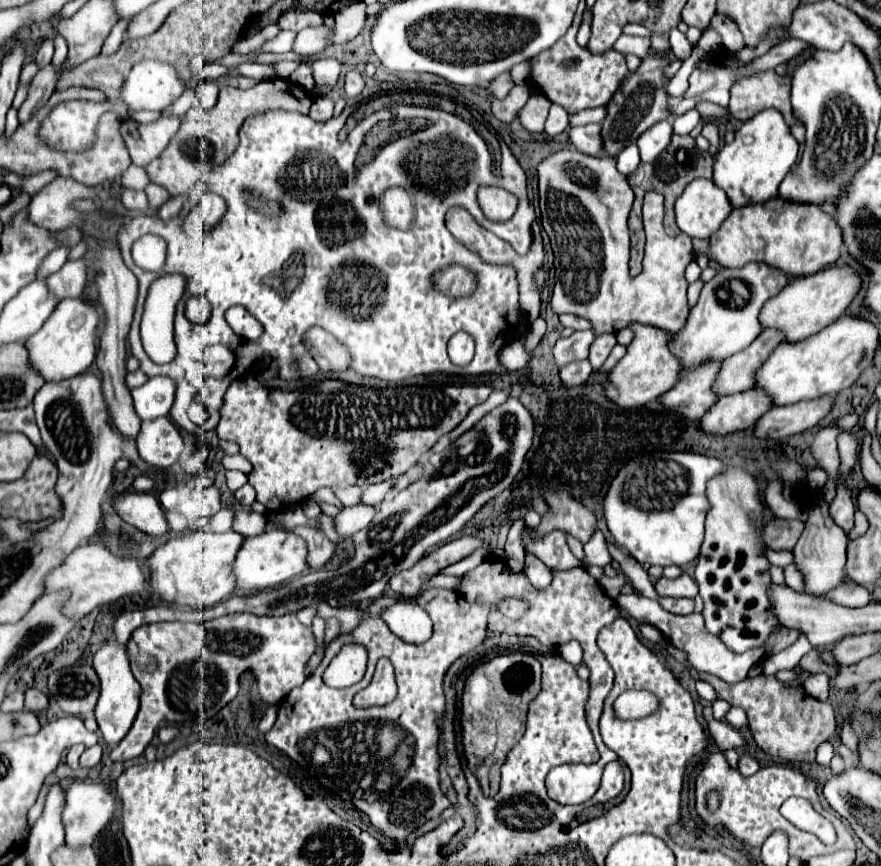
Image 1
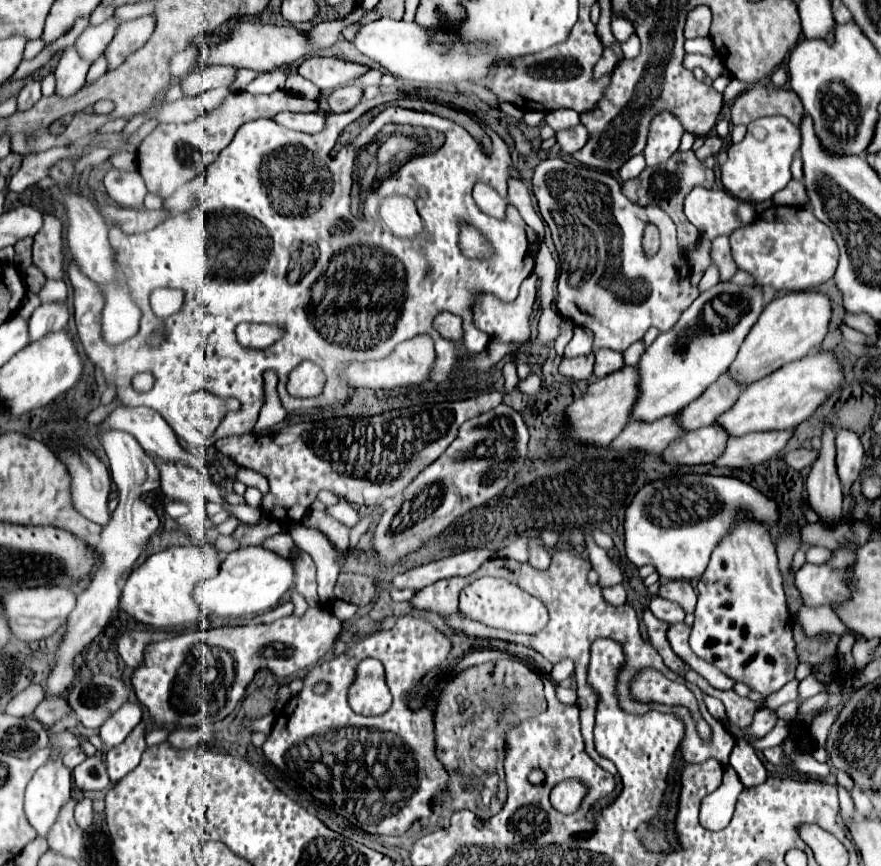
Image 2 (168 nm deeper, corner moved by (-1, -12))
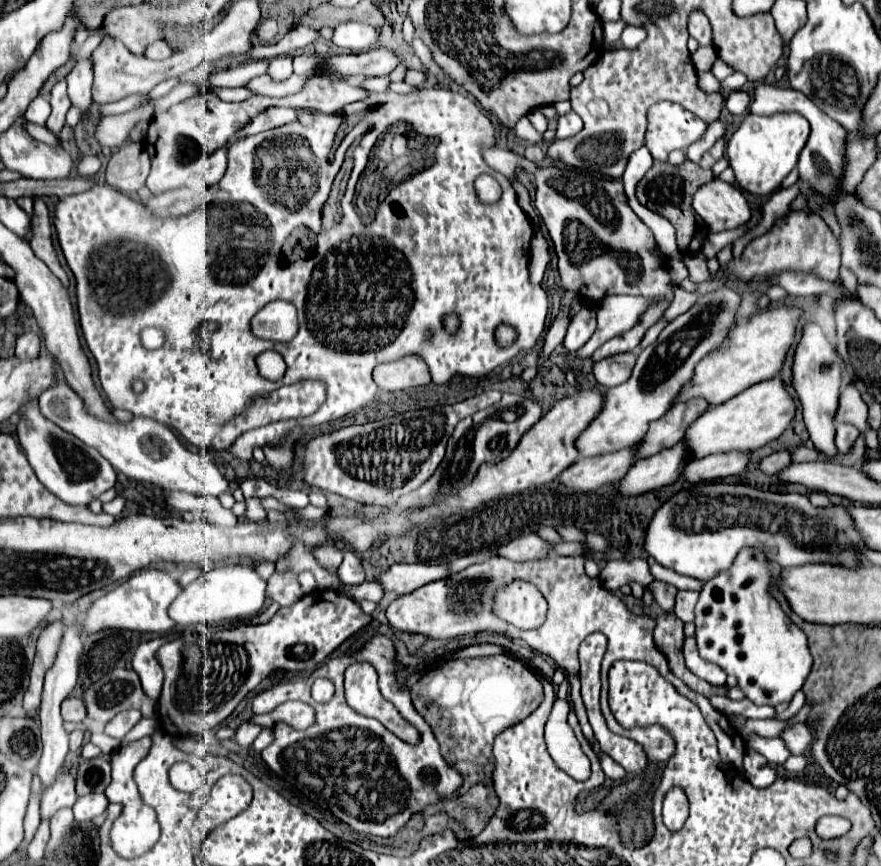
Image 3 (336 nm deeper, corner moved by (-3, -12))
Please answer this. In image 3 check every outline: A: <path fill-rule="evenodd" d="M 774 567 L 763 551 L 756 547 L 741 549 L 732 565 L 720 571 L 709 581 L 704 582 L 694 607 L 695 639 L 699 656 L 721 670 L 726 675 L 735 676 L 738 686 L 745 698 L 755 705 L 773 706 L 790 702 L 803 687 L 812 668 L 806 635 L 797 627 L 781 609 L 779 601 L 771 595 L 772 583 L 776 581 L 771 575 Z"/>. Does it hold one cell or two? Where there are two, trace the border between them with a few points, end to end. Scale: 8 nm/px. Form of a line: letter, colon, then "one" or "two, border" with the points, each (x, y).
A: one

